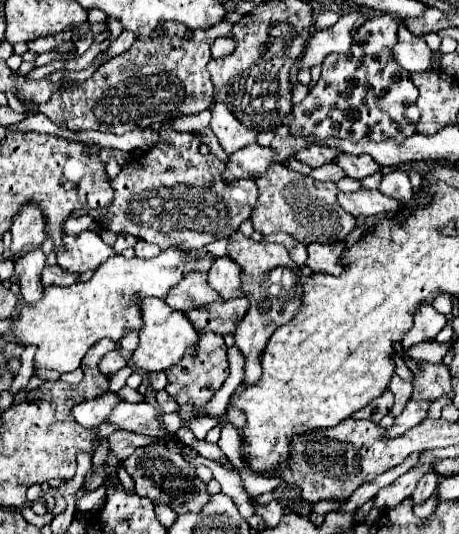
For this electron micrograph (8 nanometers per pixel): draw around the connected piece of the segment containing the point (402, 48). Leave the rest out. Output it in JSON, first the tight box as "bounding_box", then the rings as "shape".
{"bounding_box":[393,24,439,74],"shape":[[[403,24],[399,26],[399,42],[393,48],[393,56],[399,66],[411,74],[439,68],[437,52],[429,50],[421,36],[413,36]]]}

